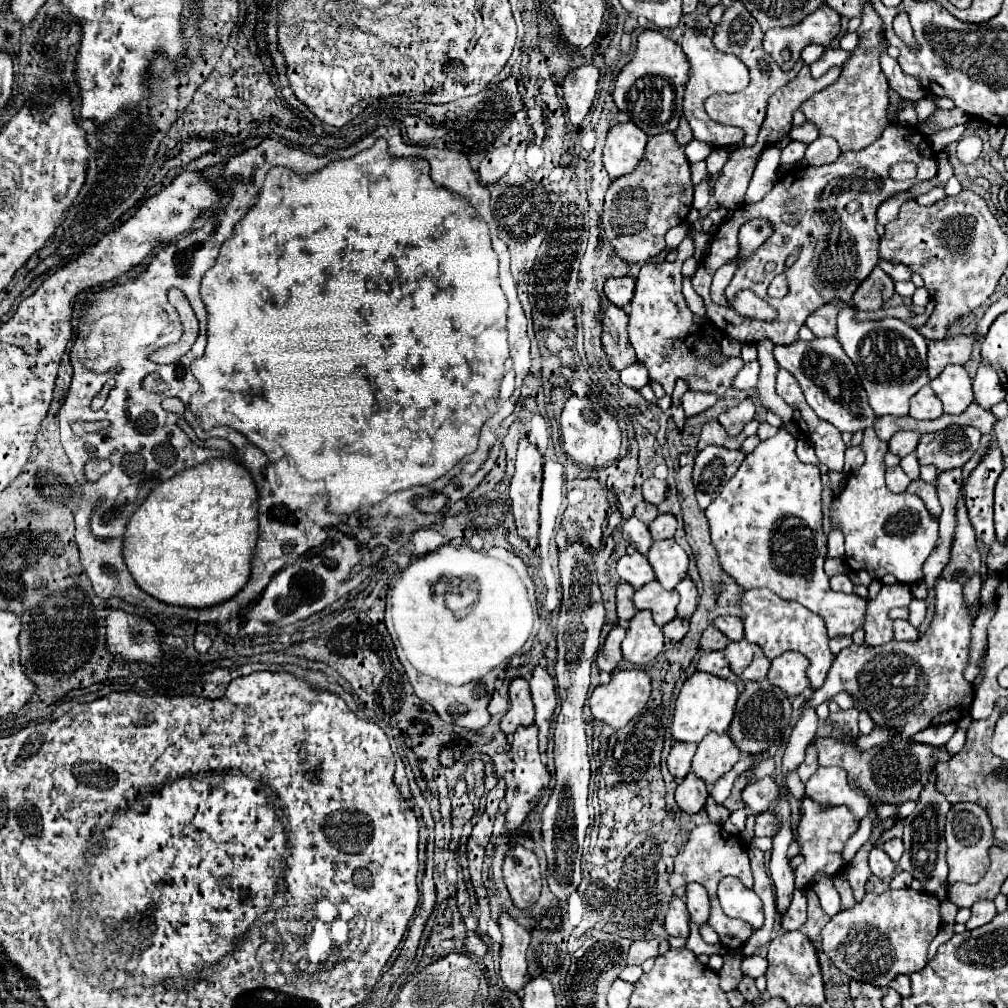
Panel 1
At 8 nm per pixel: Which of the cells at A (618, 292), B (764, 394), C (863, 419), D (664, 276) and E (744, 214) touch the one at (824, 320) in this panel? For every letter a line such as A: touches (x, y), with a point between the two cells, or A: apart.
A: apart
B: apart
C: touches (825, 337)
D: apart
E: touches (818, 309)

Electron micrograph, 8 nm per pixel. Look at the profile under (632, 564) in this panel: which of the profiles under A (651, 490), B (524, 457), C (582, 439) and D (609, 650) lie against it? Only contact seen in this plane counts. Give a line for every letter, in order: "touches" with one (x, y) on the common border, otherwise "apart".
A: apart
B: apart
C: apart
D: apart

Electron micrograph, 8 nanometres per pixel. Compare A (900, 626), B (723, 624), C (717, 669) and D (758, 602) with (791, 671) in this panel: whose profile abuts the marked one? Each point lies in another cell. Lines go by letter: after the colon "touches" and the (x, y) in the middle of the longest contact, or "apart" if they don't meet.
A: apart
B: apart
C: apart
D: touches (803, 655)

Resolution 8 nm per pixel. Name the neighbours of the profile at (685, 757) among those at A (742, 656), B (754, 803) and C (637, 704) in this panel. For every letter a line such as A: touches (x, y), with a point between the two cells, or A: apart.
A: apart
B: apart
C: apart

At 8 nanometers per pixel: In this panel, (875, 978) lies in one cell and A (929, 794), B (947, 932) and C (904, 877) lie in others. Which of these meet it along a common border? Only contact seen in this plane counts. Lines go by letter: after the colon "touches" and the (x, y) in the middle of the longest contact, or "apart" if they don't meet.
A: touches (932, 895)
B: touches (930, 942)
C: touches (900, 888)

